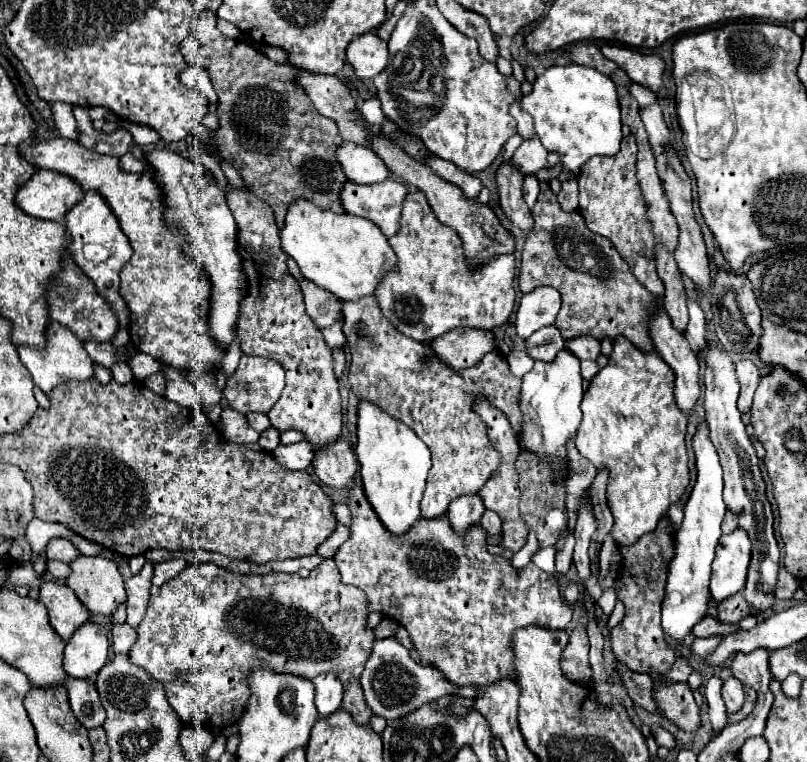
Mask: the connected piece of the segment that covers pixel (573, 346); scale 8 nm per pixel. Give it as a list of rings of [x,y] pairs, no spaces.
[[[580,336],[566,342],[568,350],[576,354],[580,360],[596,360],[600,356],[600,342],[592,336]]]

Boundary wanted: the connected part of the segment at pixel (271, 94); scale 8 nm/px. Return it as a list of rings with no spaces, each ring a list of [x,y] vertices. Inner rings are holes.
[[[204,10],[190,20],[190,36],[180,44],[184,60],[192,66],[204,66],[212,78],[214,90],[218,94],[218,120],[220,128],[210,138],[212,146],[218,146],[220,154],[240,172],[244,184],[252,194],[264,198],[274,210],[276,224],[284,228],[284,218],[288,206],[298,198],[314,202],[322,210],[332,210],[334,214],[346,214],[340,202],[340,190],[348,182],[344,170],[336,162],[336,150],[342,142],[338,124],[332,118],[322,116],[314,106],[308,94],[294,82],[294,68],[272,62],[266,54],[252,48],[242,40],[226,38],[216,28],[216,12]]]

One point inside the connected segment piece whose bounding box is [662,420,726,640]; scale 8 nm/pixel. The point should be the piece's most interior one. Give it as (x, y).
(687, 592)

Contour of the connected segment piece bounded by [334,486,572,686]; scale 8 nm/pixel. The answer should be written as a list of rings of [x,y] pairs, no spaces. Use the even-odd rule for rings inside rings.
[[[360,486],[350,492],[348,506],[352,510],[352,536],[334,556],[342,582],[354,584],[366,592],[368,610],[380,612],[402,624],[420,654],[420,664],[438,668],[454,686],[492,684],[500,678],[516,680],[512,634],[524,626],[564,630],[570,624],[572,608],[564,602],[554,574],[544,572],[534,564],[516,570],[510,560],[490,554],[488,532],[480,528],[478,522],[466,532],[458,532],[452,530],[448,516],[442,514],[440,518],[420,518],[408,534],[392,534],[390,530],[384,530],[384,524],[376,518],[376,512],[372,512],[372,504]]]

